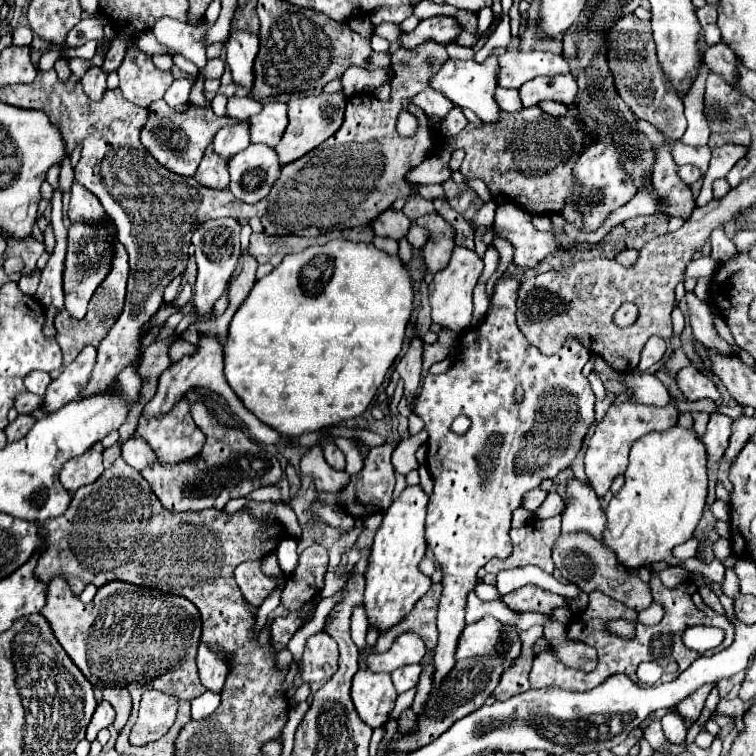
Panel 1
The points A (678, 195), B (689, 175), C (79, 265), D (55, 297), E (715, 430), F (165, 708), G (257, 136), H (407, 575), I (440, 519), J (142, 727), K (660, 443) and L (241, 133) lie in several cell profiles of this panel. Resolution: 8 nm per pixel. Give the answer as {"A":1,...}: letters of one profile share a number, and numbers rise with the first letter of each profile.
{"A":1,"B":2,"C":3,"D":4,"E":5,"F":6,"G":7,"H":8,"I":9,"J":6,"K":10,"L":11}

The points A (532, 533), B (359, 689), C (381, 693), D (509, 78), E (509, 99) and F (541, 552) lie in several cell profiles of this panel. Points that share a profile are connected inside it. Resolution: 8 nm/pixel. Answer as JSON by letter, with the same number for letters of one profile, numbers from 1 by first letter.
{"A":1,"B":2,"C":2,"D":3,"E":4,"F":1}

